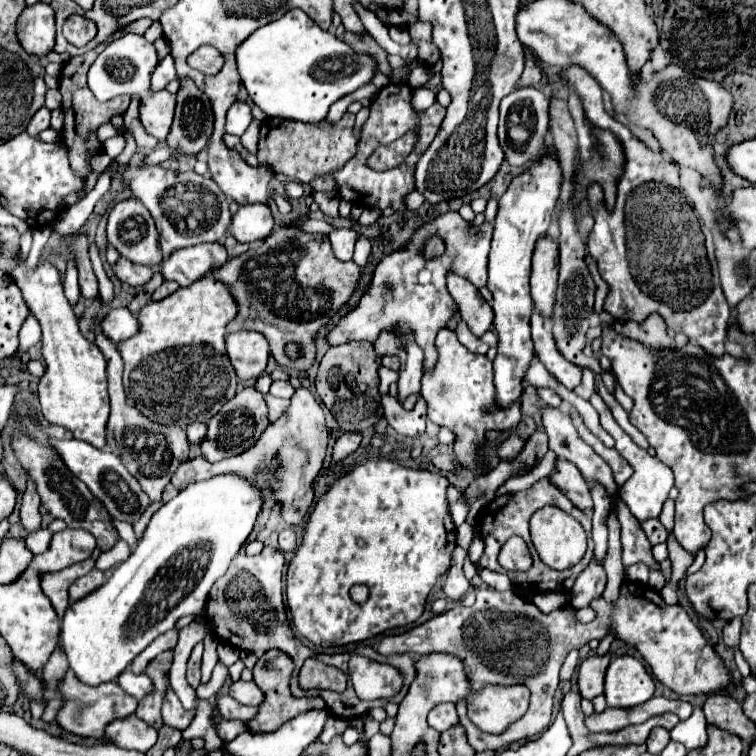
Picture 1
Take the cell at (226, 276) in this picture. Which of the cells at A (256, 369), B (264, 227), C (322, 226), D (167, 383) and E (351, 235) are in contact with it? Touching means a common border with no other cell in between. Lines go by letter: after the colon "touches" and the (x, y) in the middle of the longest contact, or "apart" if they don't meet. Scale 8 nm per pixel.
A: touches (255, 331)
B: touches (261, 240)
C: touches (309, 231)
D: touches (233, 297)
E: touches (333, 252)

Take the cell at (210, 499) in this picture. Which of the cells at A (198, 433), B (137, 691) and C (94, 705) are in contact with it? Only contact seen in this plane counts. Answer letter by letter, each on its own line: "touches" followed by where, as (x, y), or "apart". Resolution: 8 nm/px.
A: apart
B: touches (121, 672)
C: touches (90, 683)

